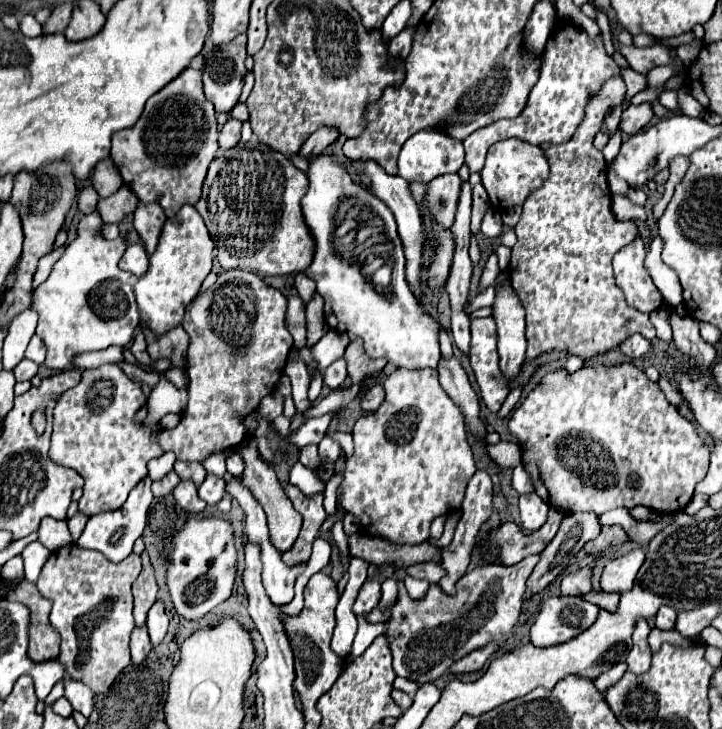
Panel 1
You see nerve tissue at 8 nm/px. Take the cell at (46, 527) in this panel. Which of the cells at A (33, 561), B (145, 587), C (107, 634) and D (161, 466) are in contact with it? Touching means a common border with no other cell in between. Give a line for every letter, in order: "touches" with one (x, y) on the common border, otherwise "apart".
A: touches (44, 545)
B: apart
C: touches (61, 546)
D: apart

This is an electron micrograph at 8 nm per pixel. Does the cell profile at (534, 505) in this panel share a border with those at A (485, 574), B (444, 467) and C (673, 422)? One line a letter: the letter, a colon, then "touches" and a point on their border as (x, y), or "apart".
A: apart
B: apart
C: touches (542, 498)

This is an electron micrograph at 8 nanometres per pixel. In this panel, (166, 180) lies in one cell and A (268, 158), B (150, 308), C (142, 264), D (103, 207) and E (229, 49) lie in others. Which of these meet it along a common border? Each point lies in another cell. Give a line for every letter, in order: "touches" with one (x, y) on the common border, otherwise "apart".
A: touches (205, 176)
B: touches (180, 208)
C: apart
D: touches (132, 191)
E: touches (204, 94)

